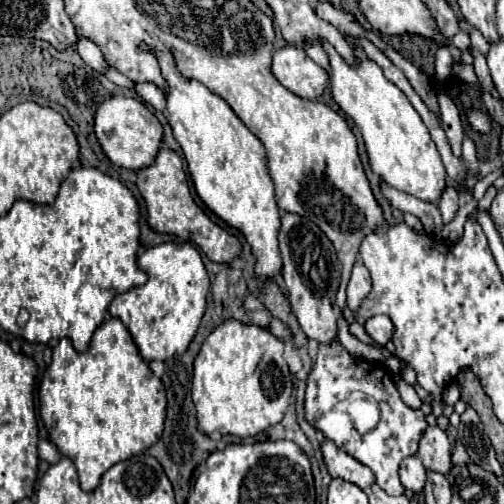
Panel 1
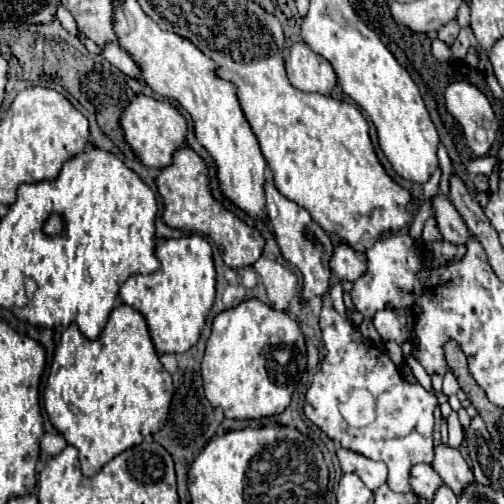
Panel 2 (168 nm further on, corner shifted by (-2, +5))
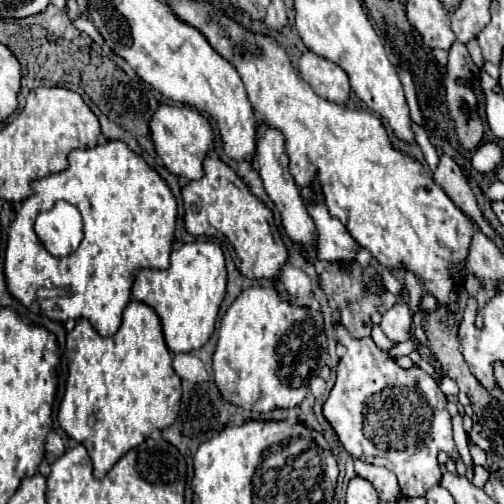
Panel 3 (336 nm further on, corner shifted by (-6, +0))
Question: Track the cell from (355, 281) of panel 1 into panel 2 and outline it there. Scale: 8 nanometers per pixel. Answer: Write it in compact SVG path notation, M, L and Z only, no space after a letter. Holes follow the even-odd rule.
M337 242L331 258L331 270L345 282L355 282L367 272L367 258L363 252L353 250L351 246Z

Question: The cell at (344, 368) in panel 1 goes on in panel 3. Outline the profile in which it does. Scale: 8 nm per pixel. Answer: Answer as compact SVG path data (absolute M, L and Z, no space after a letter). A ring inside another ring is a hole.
M339 325L335 329L337 339L347 347L347 353L337 365L337 381L333 391L323 405L323 413L343 447L357 459L373 465L383 465L391 469L397 479L401 493L405 497L425 495L433 485L441 481L441 469L437 463L437 453L445 451L453 461L457 459L457 447L451 431L451 415L445 405L447 399L435 379L421 367L413 365L403 369L395 359L381 351L371 337L353 339L349 331ZM383 389L411 389L411 403L369 403L369 399ZM365 407L369 407L369 439L365 437Z

